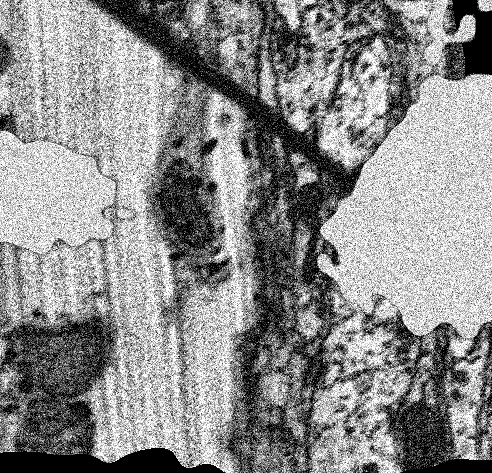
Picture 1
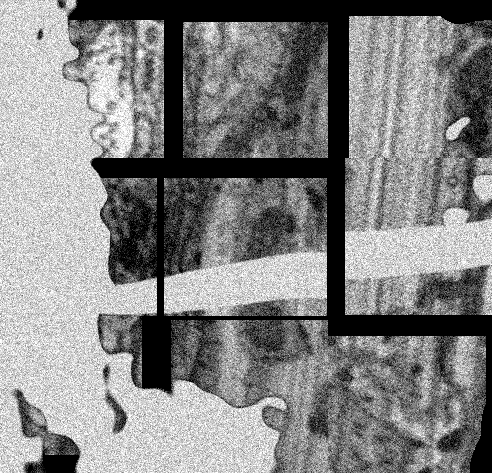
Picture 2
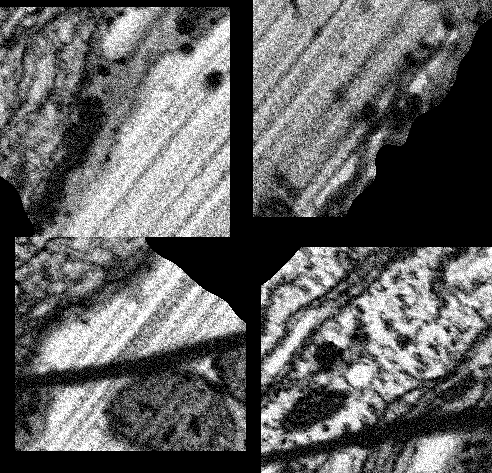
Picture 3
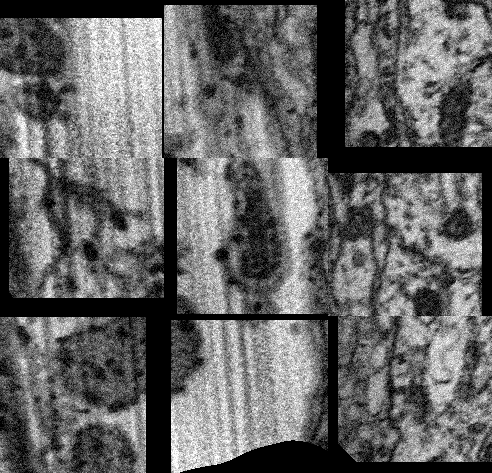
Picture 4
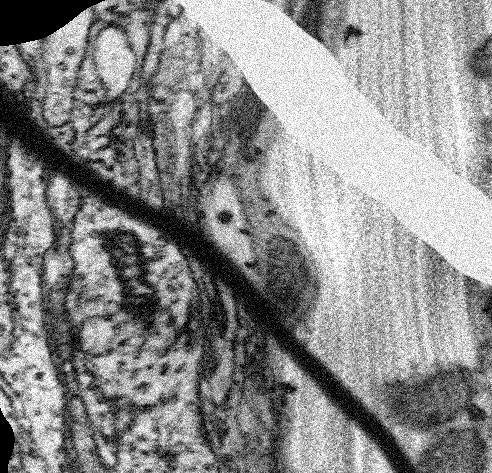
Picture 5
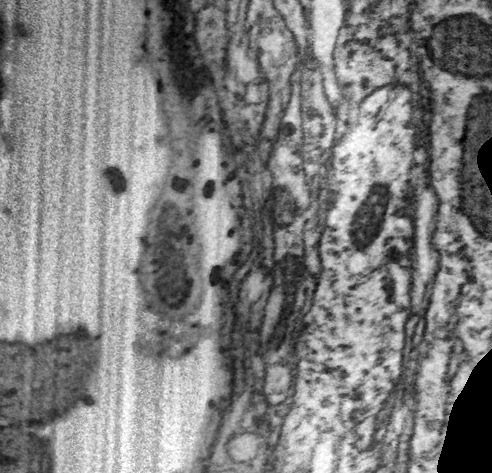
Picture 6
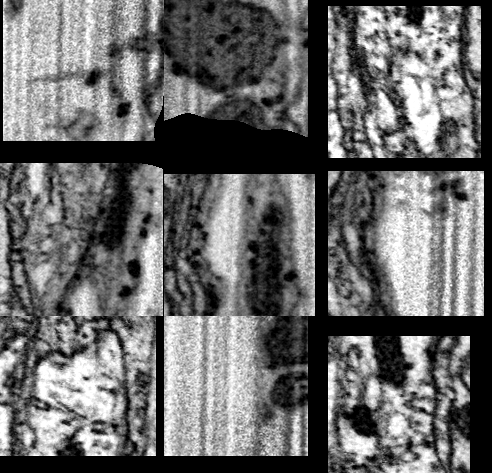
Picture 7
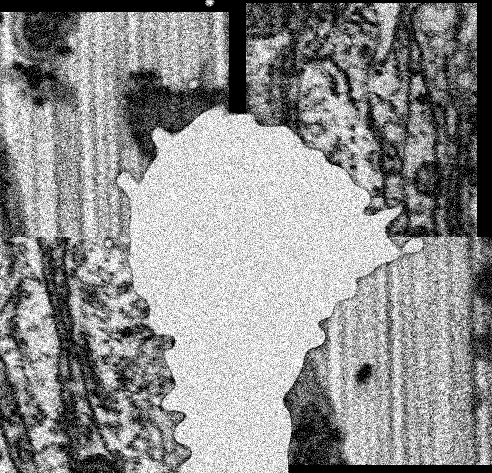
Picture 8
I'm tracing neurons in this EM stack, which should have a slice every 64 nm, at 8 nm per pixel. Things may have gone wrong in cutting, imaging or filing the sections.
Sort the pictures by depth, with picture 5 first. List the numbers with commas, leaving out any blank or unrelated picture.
5, 1, 8, 6, 3, 7, 4, 2

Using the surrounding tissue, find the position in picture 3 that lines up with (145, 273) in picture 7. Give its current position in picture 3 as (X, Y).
(142, 114)

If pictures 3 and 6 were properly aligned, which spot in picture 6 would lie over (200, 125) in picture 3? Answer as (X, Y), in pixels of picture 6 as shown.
(96, 139)

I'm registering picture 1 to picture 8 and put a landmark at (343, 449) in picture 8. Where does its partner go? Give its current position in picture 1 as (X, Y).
(153, 207)

